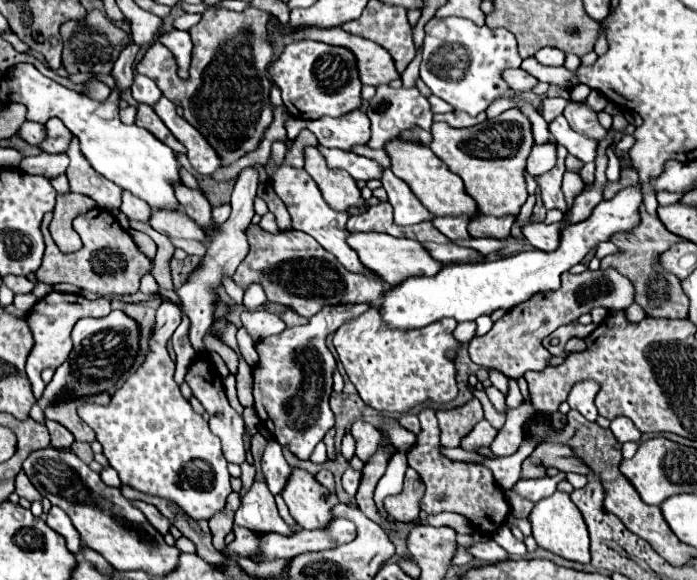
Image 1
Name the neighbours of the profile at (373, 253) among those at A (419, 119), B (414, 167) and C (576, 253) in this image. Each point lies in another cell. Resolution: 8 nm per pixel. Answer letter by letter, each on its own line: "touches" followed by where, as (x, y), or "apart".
A: apart
B: apart
C: touches (417, 275)

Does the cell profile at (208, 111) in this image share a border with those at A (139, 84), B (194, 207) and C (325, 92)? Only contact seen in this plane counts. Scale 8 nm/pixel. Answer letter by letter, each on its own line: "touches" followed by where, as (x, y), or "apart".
A: touches (153, 80)
B: apart
C: touches (267, 71)

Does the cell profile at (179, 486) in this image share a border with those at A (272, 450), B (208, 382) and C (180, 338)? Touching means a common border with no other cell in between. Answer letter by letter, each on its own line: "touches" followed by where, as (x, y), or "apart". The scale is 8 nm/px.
A: apart
B: touches (219, 440)
C: touches (174, 373)

